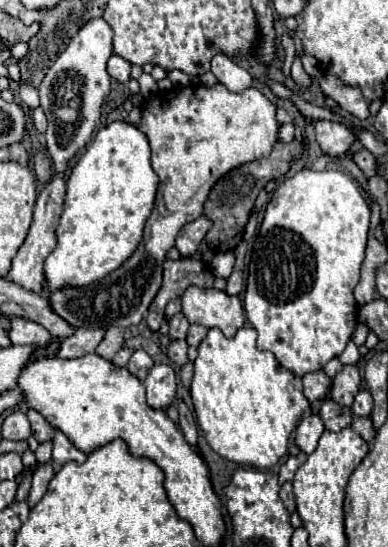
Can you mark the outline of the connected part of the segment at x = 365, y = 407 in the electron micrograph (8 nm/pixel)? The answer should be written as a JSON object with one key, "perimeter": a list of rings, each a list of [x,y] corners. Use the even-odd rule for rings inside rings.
{"perimeter":[[[366,389],[358,391],[356,401],[352,405],[352,413],[360,415],[360,417],[370,417],[370,413],[372,413],[372,397],[370,397],[370,393]]]}

